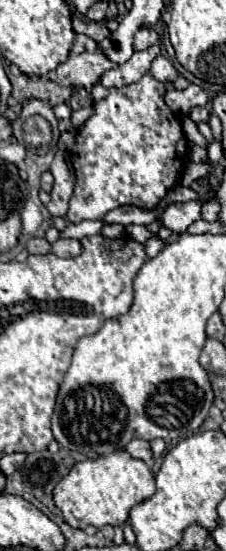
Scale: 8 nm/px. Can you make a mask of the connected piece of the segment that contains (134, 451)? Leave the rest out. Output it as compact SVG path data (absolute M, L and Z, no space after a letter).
M135 439L125 447L135 459L145 461L149 467L153 467L153 451L151 451L151 443L143 441L143 439Z

